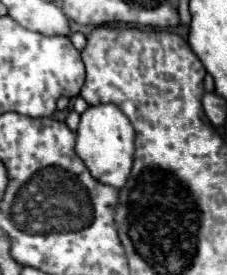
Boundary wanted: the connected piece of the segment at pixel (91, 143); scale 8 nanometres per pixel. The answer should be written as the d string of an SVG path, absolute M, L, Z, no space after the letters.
M97 104L89 106L81 114L75 152L99 182L109 184L113 188L123 188L133 164L133 152L135 152L133 140L135 140L135 130L127 120L127 116L121 112L121 108L115 104Z

